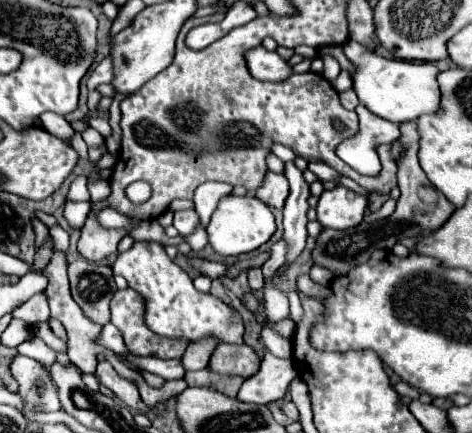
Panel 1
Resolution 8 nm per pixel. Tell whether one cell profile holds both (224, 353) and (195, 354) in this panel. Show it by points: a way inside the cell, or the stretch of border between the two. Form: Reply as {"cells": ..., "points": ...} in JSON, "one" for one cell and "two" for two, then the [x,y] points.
{"cells":"two","points":[[207,368],[207,364],[211,359],[211,354],[213,353],[213,350],[215,350],[215,348],[220,343]]}

